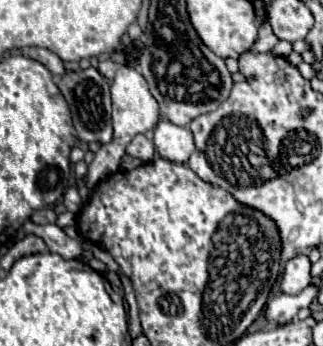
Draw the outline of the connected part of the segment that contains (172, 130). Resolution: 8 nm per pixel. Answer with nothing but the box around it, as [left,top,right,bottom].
[154,119,194,163]

